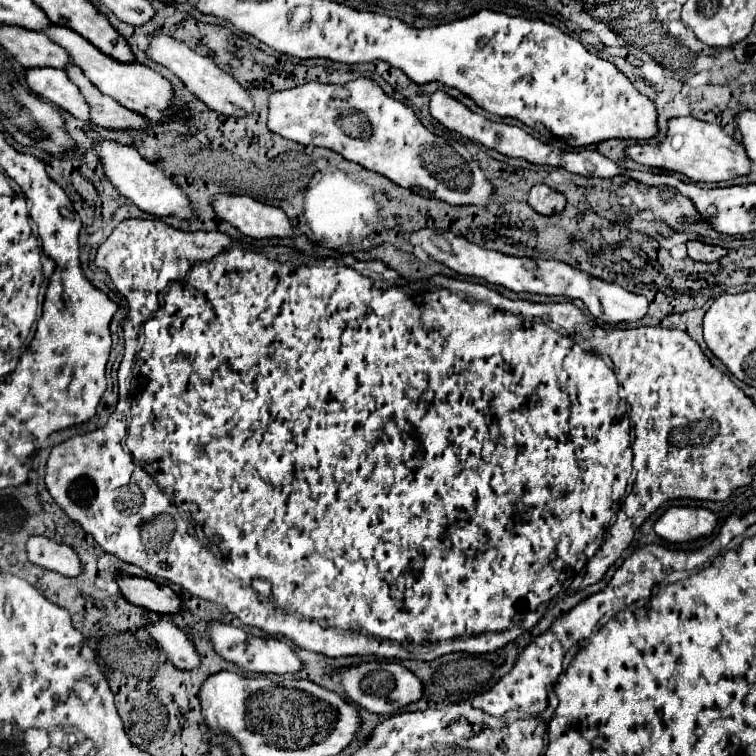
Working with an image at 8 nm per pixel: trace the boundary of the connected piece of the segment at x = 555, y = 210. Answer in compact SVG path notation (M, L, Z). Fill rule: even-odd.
M536 184L530 194L528 194L528 204L544 216L552 216L552 214L560 214L566 208L566 198L564 194L552 190L550 186L544 184Z

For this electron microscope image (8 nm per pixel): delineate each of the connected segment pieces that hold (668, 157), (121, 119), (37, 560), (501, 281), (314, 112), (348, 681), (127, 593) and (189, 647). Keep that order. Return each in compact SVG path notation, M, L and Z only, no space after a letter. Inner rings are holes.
M672 118L668 136L660 144L638 144L630 146L626 154L644 166L660 168L668 172L678 172L688 176L692 182L722 182L738 176L748 176L752 172L752 160L748 158L744 146L728 136L722 126L708 124L696 118Z
M72 66L72 70L66 70L66 74L70 74L72 82L76 82L80 90L84 90L84 98L88 98L88 104L92 106L90 122L108 130L146 130L148 128L148 122L140 114L124 108L114 98L102 94L92 82L88 82L86 74L78 66Z
M32 536L26 542L26 552L32 564L56 570L64 576L78 576L82 572L78 554L68 544L58 544L46 536Z
M420 230L410 234L412 246L422 246L434 260L446 264L458 274L484 278L490 284L504 286L512 292L534 292L534 294L546 294L546 296L566 296L570 300L582 300L584 306L602 322L606 324L618 324L618 322L638 322L648 314L648 300L640 294L632 294L624 290L622 286L604 282L600 278L594 278L590 274L584 274L582 270L576 270L560 260L544 260L544 258L518 258L508 256L502 252L480 248L472 242L468 242L462 236L442 232L442 230Z
M368 78L342 86L330 86L310 82L290 90L274 92L270 96L268 128L288 140L300 144L314 144L330 148L352 160L366 170L378 172L394 184L412 190L424 198L436 198L452 206L488 206L494 198L494 186L480 170L478 162L472 162L472 154L460 142L440 138L426 130L416 114L402 102L386 96L380 86ZM348 96L348 98L338 98ZM350 110L362 110L374 128L370 140L350 138L340 126L340 118Z
M366 662L360 666L342 668L340 678L348 698L360 708L376 714L394 714L396 710L418 702L424 694L424 682L400 662Z
M120 576L118 578L120 592L128 602L136 606L144 606L150 612L172 616L182 610L182 598L166 584L158 584L150 578L136 578L136 576Z
M162 618L160 622L148 626L148 632L158 642L158 646L170 656L172 664L180 670L194 670L200 666L200 654L196 652L194 640L180 630L170 618Z

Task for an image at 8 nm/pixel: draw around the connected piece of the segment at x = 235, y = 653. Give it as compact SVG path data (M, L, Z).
M210 622L210 642L216 648L220 656L234 662L242 670L248 672L260 672L260 674L294 674L304 668L300 658L296 656L294 648L288 642L276 640L276 638L262 638L254 636L250 632L244 632L242 628L236 628L232 624L222 622Z

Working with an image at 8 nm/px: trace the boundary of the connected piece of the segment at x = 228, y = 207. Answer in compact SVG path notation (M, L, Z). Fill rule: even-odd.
M216 196L214 210L250 238L294 238L294 226L278 206L268 206L250 196Z

